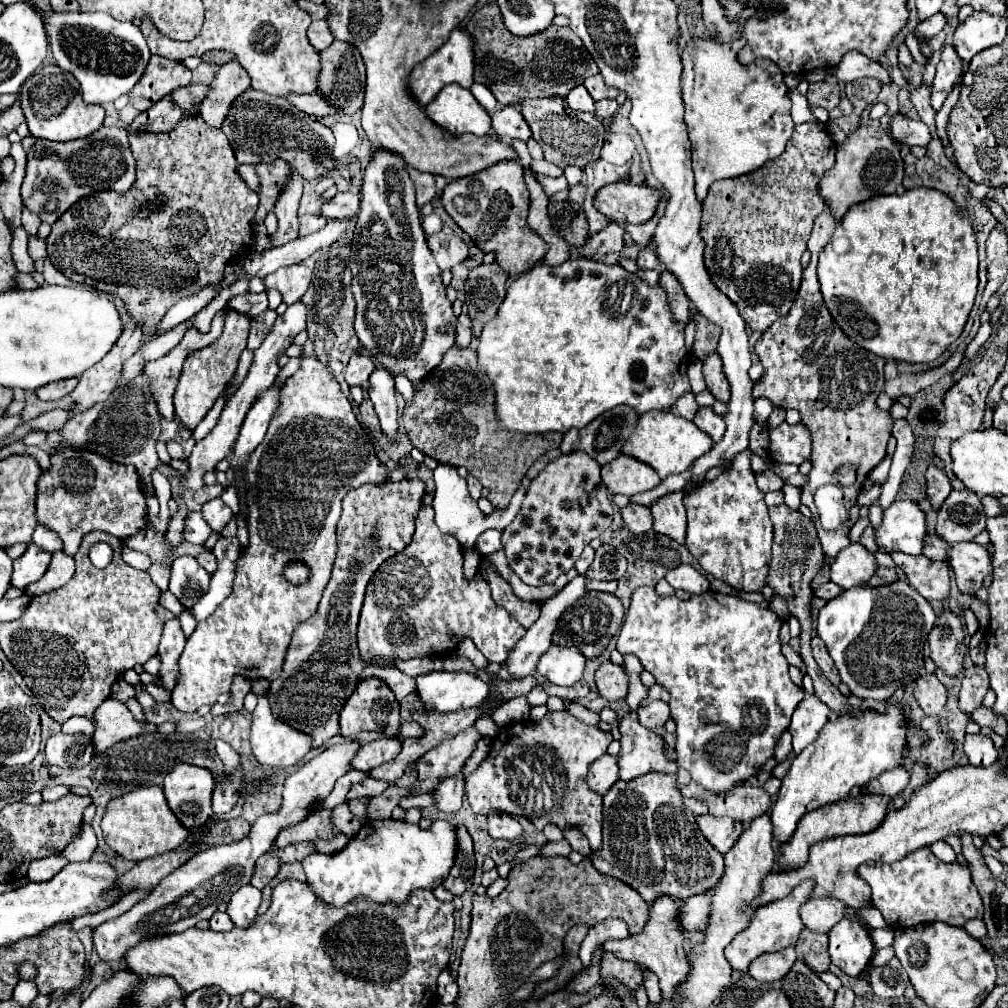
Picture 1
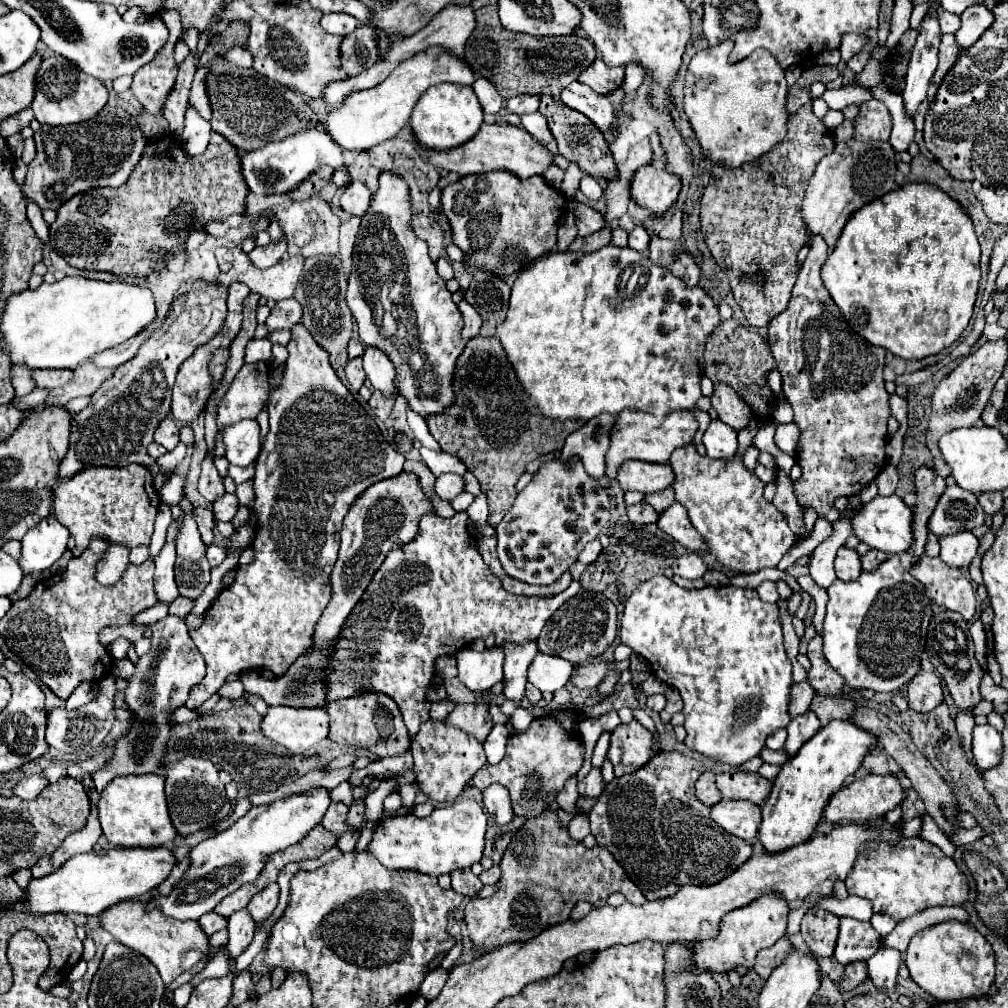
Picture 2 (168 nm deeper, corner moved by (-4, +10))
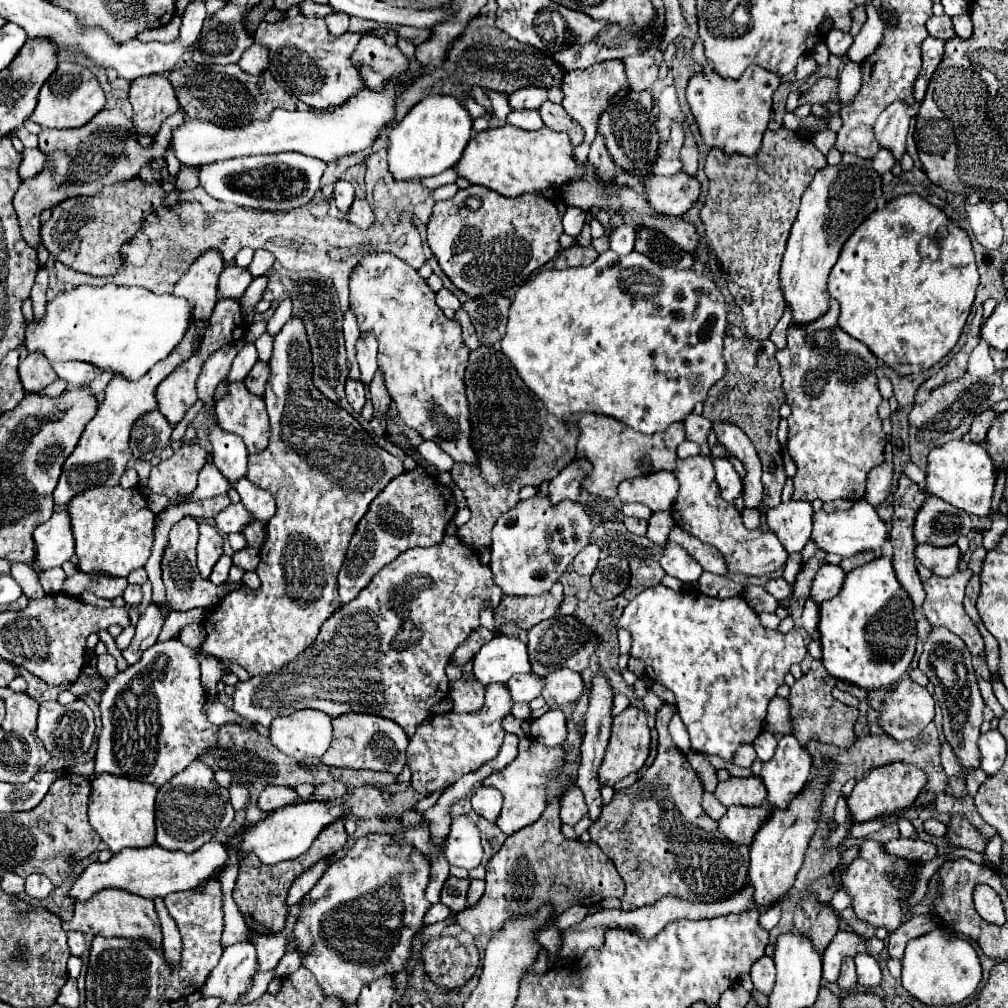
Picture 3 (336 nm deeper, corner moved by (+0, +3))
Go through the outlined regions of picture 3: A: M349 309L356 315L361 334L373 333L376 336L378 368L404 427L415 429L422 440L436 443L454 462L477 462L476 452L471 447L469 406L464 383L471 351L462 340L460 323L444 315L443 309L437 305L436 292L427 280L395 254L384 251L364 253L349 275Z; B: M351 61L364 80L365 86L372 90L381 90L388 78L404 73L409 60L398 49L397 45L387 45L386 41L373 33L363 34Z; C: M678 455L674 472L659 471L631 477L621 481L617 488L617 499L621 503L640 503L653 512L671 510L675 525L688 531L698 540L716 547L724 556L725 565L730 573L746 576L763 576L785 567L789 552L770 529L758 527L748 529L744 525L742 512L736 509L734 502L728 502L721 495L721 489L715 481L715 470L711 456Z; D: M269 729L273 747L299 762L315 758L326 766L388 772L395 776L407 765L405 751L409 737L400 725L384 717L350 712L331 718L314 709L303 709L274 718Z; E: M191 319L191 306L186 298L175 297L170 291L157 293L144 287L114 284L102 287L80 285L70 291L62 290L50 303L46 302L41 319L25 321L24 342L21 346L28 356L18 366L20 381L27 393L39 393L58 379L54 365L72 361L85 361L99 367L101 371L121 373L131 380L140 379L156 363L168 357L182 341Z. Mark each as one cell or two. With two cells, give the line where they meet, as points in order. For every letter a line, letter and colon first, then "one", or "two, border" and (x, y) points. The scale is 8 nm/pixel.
A: one
B: one
C: two, border (673, 472), (677, 480), (678, 490), (671, 504), (671, 509)
D: two, border (333, 718), (331, 722), (332, 738), (320, 759)
E: two, border (28, 354), (36, 352), (52, 366)

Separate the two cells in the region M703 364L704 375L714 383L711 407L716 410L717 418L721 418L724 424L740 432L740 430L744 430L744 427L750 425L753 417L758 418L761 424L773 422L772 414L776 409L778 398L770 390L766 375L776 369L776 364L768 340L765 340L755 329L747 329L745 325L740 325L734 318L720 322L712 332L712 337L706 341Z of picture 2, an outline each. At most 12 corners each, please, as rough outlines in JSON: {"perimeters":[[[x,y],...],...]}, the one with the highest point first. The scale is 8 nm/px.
{"perimeters":[[[734,318],[706,341],[704,375],[773,422],[770,344]],[[714,385],[712,408],[724,424],[744,430],[753,418],[734,389]]]}

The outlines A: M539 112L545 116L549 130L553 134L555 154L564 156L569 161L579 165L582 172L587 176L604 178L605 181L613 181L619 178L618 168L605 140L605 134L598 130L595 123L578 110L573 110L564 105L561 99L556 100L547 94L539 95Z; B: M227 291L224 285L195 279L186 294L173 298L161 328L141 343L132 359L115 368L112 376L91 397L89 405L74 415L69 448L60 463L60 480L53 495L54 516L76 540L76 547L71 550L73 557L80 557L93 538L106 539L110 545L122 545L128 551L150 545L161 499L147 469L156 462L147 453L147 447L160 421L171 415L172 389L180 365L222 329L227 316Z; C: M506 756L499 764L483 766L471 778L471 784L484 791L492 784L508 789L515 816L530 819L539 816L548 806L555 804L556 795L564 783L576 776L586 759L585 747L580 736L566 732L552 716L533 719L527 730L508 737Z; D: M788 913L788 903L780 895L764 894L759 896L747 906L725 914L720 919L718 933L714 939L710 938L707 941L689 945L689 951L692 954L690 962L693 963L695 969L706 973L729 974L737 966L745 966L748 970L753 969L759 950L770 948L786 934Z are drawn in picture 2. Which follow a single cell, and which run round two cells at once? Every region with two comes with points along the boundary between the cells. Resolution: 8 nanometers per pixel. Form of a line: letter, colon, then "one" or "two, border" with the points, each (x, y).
A: one
B: two, border (146, 467), (135, 462), (124, 467), (88, 466), (69, 478), (60, 479)
C: one
D: one

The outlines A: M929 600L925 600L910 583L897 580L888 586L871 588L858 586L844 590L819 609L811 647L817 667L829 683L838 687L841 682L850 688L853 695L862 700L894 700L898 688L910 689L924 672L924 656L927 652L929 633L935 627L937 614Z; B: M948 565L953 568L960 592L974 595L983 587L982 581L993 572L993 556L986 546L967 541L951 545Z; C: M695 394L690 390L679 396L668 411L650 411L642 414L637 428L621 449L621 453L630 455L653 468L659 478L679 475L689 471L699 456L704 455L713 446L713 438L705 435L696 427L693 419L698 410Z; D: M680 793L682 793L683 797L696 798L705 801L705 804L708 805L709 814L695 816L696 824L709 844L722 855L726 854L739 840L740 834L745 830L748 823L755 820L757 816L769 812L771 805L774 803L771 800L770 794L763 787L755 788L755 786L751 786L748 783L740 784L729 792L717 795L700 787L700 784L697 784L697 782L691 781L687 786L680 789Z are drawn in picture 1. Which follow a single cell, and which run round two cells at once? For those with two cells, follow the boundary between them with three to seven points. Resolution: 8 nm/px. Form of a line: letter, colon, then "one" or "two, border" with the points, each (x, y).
A: two, border (814, 633), (823, 641), (827, 648), (828, 655), (841, 681)
B: one
C: two, border (666, 411), (679, 415), (692, 421)
D: two, border (709, 814), (727, 816), (740, 821), (745, 826)

